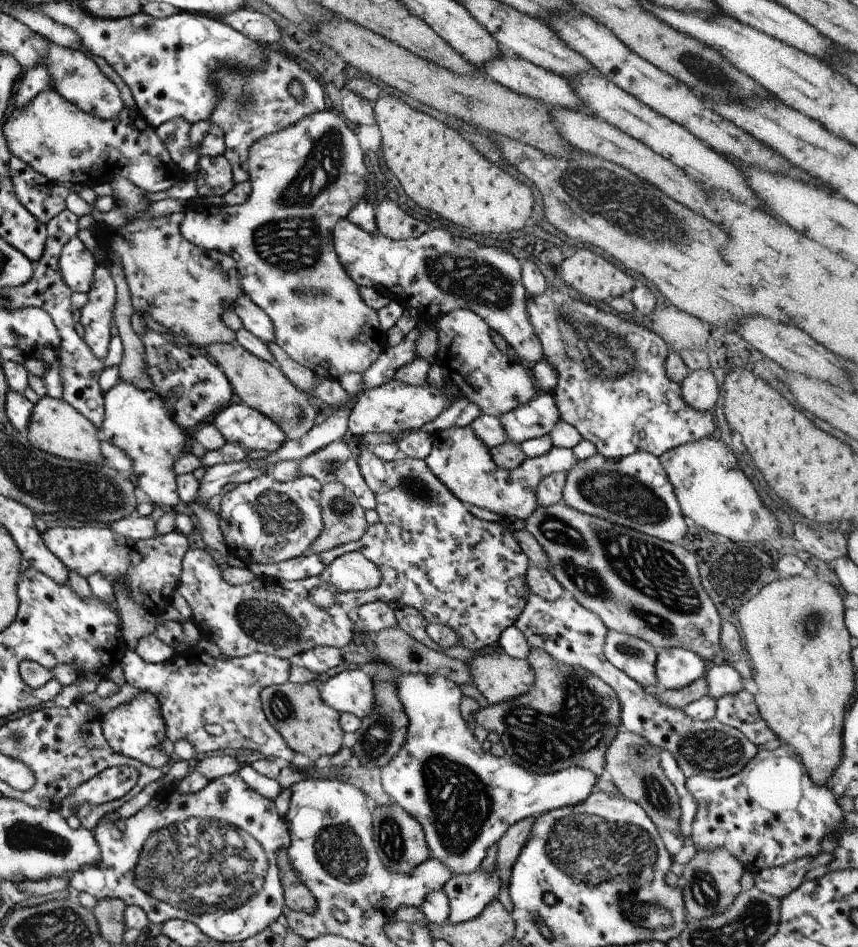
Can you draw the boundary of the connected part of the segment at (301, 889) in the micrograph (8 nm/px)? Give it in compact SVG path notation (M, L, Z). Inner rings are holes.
M280 849L276 853L276 867L283 889L285 910L312 913L316 905L315 899L311 896L308 888L299 880L285 849Z

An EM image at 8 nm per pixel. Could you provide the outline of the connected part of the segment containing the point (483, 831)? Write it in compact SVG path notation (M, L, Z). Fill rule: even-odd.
M399 673L394 683L408 720L407 734L393 758L380 768L380 785L393 803L422 826L430 856L446 864L452 874L468 873L479 867L488 848L496 844L514 822L584 801L601 777L585 767L567 767L539 775L527 772L506 756L496 757L491 751L484 752L461 718L459 703L463 694L460 688L444 676Z

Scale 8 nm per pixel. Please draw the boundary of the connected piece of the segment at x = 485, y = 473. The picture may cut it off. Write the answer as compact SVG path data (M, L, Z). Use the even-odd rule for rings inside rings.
M451 427L431 435L432 447L424 458L427 468L435 478L466 505L485 508L502 519L520 518L523 521L535 510L535 491L539 481L556 472L567 472L576 462L572 450L551 447L538 457L525 457L525 460L511 470L498 467L489 454L489 449L476 437L472 428Z

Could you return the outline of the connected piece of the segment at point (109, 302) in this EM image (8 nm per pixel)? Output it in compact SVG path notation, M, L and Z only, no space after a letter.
M96 265L87 293L86 303L79 309L78 322L84 330L82 341L88 349L103 360L111 338L112 310L115 304L114 282L103 265Z

